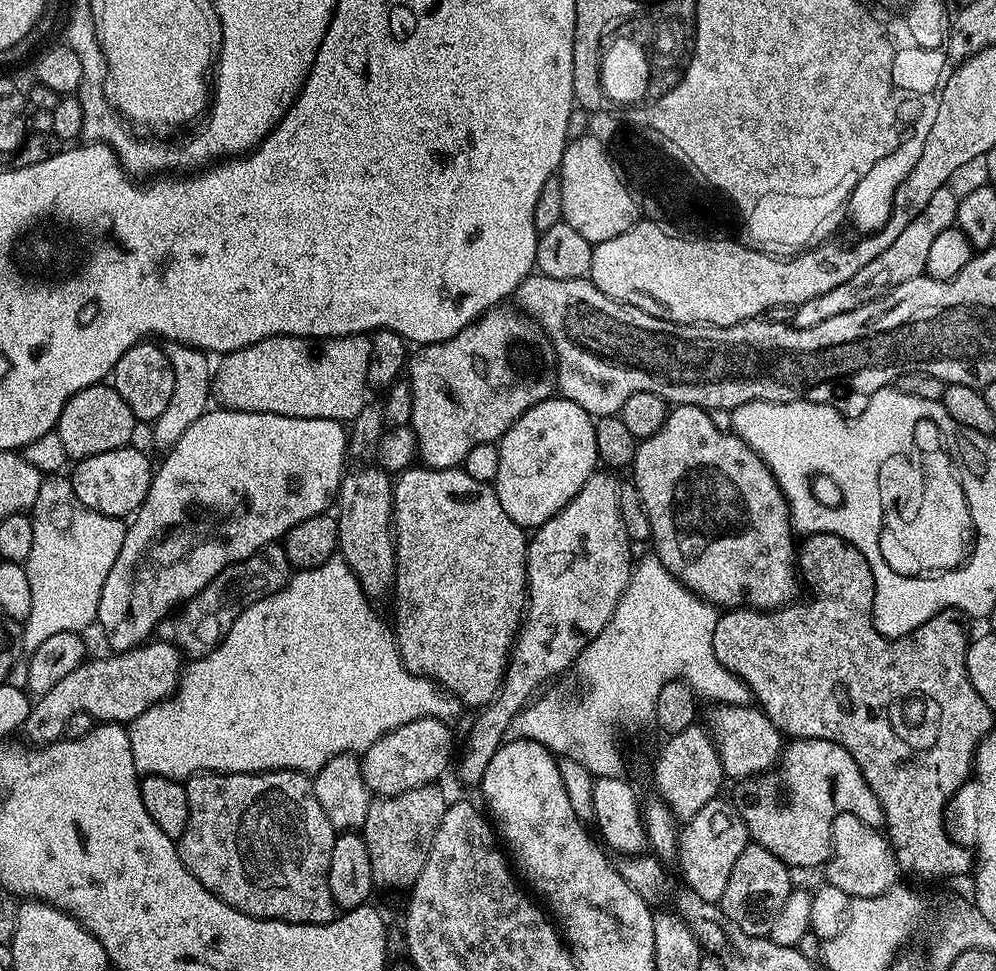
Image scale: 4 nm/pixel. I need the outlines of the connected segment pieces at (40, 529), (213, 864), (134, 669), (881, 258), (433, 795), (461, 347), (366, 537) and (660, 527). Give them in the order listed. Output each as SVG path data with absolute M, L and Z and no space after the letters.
M52 474L42 480L30 515L34 526L34 547L30 550L26 565L30 578L30 618L22 621L24 651L28 654L38 650L38 646L42 646L50 634L83 633L84 628L91 624L93 627L98 614L98 598L102 598L102 586L106 586L106 574L110 574L110 566L114 566L118 550L122 550L126 531L123 519L98 514L98 510L82 506L82 502L78 502L78 494L74 494L71 479L64 474Z
M280 768L277 772L199 772L196 776L188 777L184 789L190 802L190 818L186 822L182 838L178 841L180 857L186 870L190 870L190 874L194 874L194 878L198 878L198 882L202 882L206 890L213 892L219 900L226 902L234 910L259 920L281 920L287 924L328 924L336 919L338 909L330 894L328 875L330 850L334 846L337 833L326 814L322 814L322 806L318 806L318 798L312 789L312 780L305 773L293 772L286 768Z
M156 638L131 648L129 652L107 655L97 660L85 659L78 670L66 674L66 678L46 690L46 694L35 697L22 729L23 735L28 735L29 745L43 746L61 739L66 722L79 712L94 710L97 721L127 725L138 718L138 714L150 710L150 706L167 700L180 687L182 653L169 641Z
M942 187L934 190L930 202L922 209L922 214L902 230L902 235L891 244L886 251L878 254L874 262L862 266L854 278L842 282L842 286L834 286L834 290L827 294L818 294L818 298L810 298L810 302L802 302L795 309L795 327L818 326L818 322L826 322L826 318L838 318L838 314L846 314L863 304L869 304L879 296L884 296L892 288L902 286L902 282L910 282L910 278L918 278L926 273L926 257L934 238L942 234L942 230L953 227L956 223L956 211L958 210L958 198L950 187Z
M435 783L411 788L397 796L376 796L370 810L366 810L366 822L362 835L366 850L370 854L372 883L380 888L411 889L416 883L426 858L430 858L430 846L434 846L434 834L442 826L449 801L444 800L444 792Z
M508 306L488 309L480 319L458 330L454 338L417 347L407 361L406 376L414 398L410 427L416 435L419 463L425 468L461 467L474 446L499 441L530 406L553 399L557 391L556 351L550 338L537 320L515 307L504 307Z
M379 465L360 466L354 470L349 469L340 482L338 504L340 510L336 512L339 522L339 553L351 568L353 574L359 578L360 585L370 598L377 598L391 591L396 575L396 550L394 525L392 523L392 489L393 481L389 473Z
M677 404L669 411L664 425L650 438L639 441L636 446L636 456L630 465L631 483L635 484L638 494L642 498L642 506L646 506L646 514L650 518L650 530L652 538L651 547L654 546L654 555L660 559L662 566L670 570L670 574L682 586L686 586L696 596L700 596L709 604L720 610L734 608L754 608L757 610L771 610L782 608L786 604L793 603L797 599L796 580L798 584L798 540L795 540L792 527L792 516L788 513L788 499L778 486L774 474L766 466L766 462L753 450L746 441L731 431L719 428L711 420L709 413L698 406L689 404Z

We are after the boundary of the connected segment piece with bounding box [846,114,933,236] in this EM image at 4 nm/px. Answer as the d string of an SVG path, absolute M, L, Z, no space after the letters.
M915 115L911 125L913 139L901 141L899 147L891 151L890 154L886 154L884 158L880 158L878 162L871 166L869 173L859 179L858 186L853 190L846 206L849 225L852 224L859 231L857 232L859 235L872 235L879 229L884 228L885 222L889 220L894 194L901 183L909 176L914 166L917 165L932 125L933 115Z

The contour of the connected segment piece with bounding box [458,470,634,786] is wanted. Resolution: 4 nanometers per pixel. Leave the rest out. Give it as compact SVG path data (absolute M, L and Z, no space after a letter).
M608 470L593 472L582 490L578 490L576 497L561 512L554 514L554 518L550 518L531 533L528 542L528 591L524 619L517 632L498 694L475 715L477 717L468 730L467 753L458 768L458 776L466 784L476 786L484 779L490 759L507 737L510 722L521 709L527 707L535 692L542 686L540 684L548 679L555 679L554 676L563 671L566 672L575 663L578 654L602 632L626 590L626 582L630 582L634 544L626 534L626 526L622 526L622 514L618 510L621 481L615 480L611 475L615 476Z

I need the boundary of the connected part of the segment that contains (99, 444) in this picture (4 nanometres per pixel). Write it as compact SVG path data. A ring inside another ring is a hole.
M101 382L78 390L62 406L62 414L55 426L55 434L62 442L69 461L75 462L94 458L94 454L106 454L106 450L118 450L133 443L132 435L136 432L138 421L136 415L122 402L122 394L111 383Z

